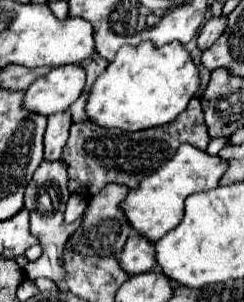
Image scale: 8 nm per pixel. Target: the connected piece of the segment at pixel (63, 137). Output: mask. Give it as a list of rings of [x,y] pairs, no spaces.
[[[56,112],[48,116],[48,128],[44,134],[44,160],[52,162],[60,158],[62,148],[68,140],[70,124],[72,124],[70,112]]]

